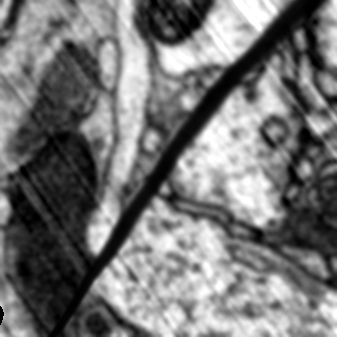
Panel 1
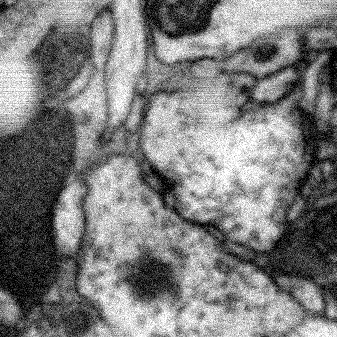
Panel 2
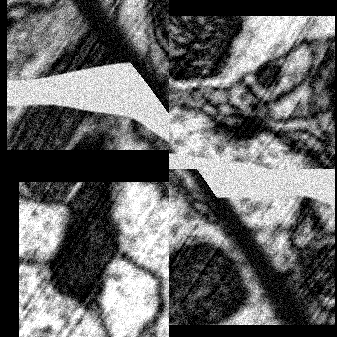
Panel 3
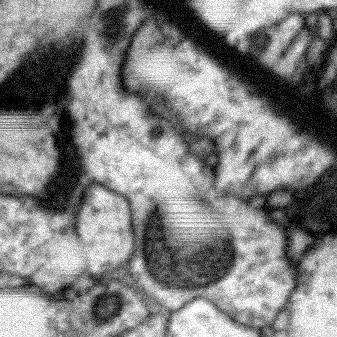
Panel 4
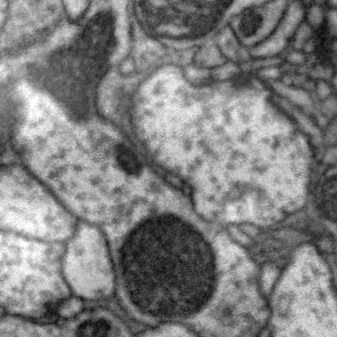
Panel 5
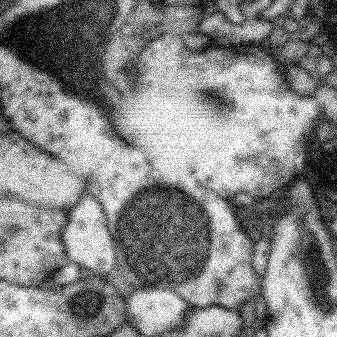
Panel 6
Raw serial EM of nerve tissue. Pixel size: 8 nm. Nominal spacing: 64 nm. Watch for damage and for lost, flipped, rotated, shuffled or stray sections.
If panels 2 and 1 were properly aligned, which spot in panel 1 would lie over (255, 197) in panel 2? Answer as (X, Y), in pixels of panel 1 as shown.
(254, 176)

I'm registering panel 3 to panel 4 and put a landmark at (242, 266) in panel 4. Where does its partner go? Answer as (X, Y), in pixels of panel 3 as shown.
(257, 304)

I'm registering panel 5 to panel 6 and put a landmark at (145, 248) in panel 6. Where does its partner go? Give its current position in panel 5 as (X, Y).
(150, 279)

